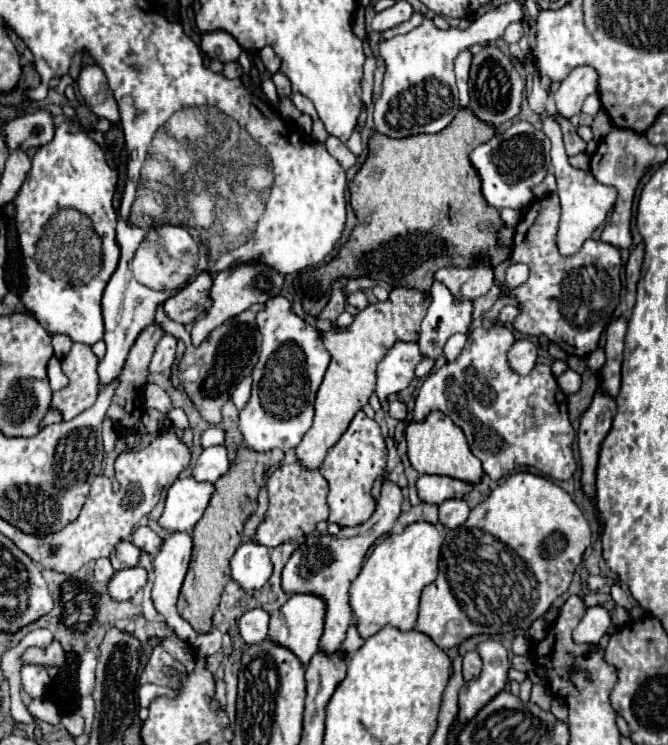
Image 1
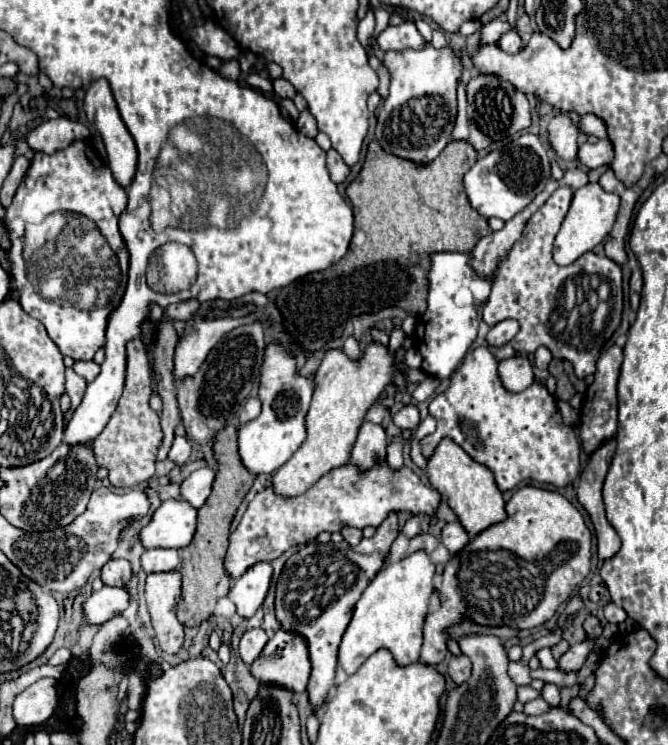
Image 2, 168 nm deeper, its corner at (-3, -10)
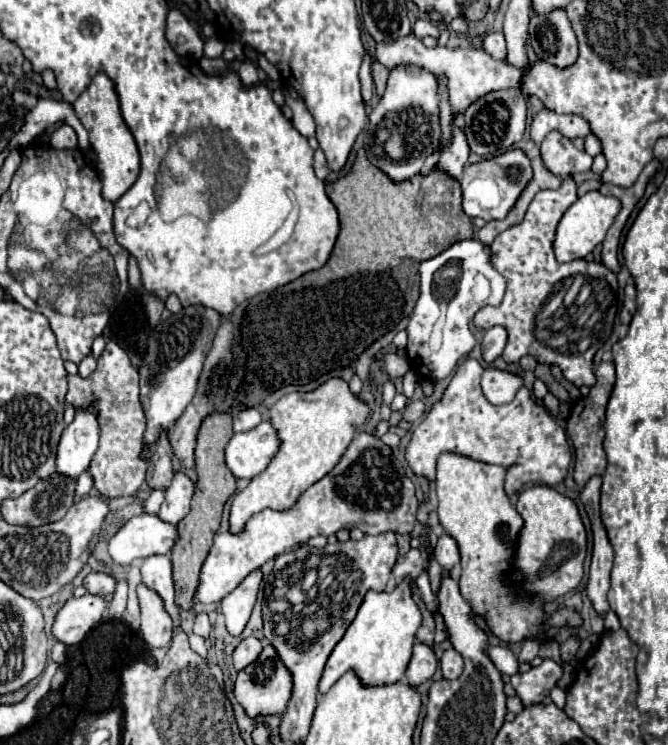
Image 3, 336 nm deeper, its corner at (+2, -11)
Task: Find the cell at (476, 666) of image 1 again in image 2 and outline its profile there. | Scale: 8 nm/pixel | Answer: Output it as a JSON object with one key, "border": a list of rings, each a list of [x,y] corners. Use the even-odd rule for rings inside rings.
{"border":[[[457,656],[449,662],[449,676],[455,684],[463,684],[471,676],[471,660],[467,656]]]}

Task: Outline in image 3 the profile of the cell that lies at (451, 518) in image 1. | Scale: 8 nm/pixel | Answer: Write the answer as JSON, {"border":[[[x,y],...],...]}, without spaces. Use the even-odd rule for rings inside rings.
{"border":[[[442,535],[434,547],[434,557],[436,561],[442,565],[444,571],[452,571],[452,567],[456,563],[460,563],[460,551],[458,551],[458,545],[456,541],[450,537],[450,535]]]}

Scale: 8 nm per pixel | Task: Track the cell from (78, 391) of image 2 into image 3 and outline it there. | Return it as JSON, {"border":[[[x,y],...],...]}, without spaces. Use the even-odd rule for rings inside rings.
{"border":[[[108,341],[104,353],[98,357],[96,371],[90,377],[82,379],[80,375],[68,375],[68,393],[66,395],[74,395],[74,397],[82,395],[80,403],[72,403],[74,407],[84,407],[86,395],[92,395],[92,407],[98,413],[98,423],[104,423],[104,445],[98,447],[98,451],[90,463],[90,469],[88,469],[88,473],[94,479],[94,489],[102,497],[108,497],[108,499],[134,495],[146,477],[146,463],[142,463],[142,459],[138,459],[138,451],[142,449],[142,431],[146,429],[146,419],[142,415],[142,407],[138,401],[138,371],[132,367],[124,349],[118,347],[114,341]]]}

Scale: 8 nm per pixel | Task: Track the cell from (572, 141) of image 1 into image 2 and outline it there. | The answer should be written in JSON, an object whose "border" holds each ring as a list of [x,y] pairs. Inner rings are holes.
{"border":[[[605,138],[605,140],[599,140],[597,144],[587,142],[587,144],[579,146],[577,158],[587,168],[599,168],[603,164],[609,166],[613,162],[613,158],[615,158],[615,150],[613,150],[613,144]]]}

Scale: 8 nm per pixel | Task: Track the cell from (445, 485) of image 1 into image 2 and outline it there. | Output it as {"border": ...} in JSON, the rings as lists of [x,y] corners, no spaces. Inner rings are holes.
{"border":[[[387,462],[375,466],[369,472],[359,472],[355,466],[341,466],[325,474],[315,486],[299,496],[279,496],[273,488],[259,492],[249,504],[241,524],[231,532],[227,550],[227,572],[231,578],[241,576],[255,562],[271,562],[283,552],[313,542],[321,532],[339,532],[343,524],[365,528],[379,526],[389,512],[411,512],[411,514],[437,514],[445,498],[419,480],[419,476],[403,466],[399,472],[389,470]]]}

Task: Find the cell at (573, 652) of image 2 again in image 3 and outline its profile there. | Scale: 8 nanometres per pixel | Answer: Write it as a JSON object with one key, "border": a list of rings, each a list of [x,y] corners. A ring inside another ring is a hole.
{"border":[[[544,659],[540,667],[530,669],[528,673],[516,673],[510,677],[510,683],[520,697],[524,707],[542,703],[542,699],[550,693],[550,689],[556,685],[556,681],[562,677],[560,665],[556,665],[550,659]]]}

